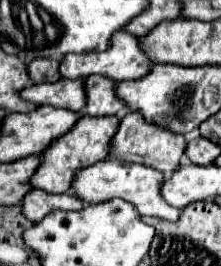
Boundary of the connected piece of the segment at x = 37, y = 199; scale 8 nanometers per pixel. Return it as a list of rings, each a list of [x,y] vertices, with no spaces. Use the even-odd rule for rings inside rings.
[[[31,189],[23,201],[21,201],[21,213],[29,219],[29,221],[39,221],[43,219],[43,215],[47,215],[53,209],[79,209],[83,207],[83,201],[79,197],[75,197],[71,191],[67,193],[45,193],[41,189]]]

